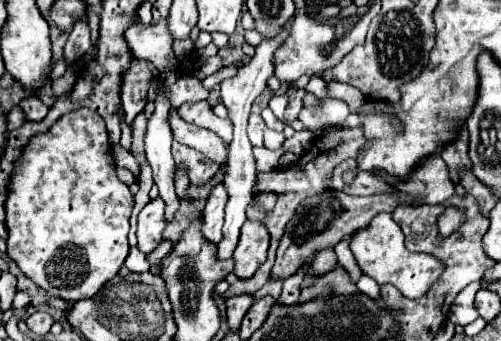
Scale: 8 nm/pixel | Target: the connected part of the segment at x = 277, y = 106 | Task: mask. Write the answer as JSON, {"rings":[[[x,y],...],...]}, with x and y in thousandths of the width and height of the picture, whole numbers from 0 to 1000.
{"rings":[[[579,249],[567,279],[563,279],[561,284],[547,282],[537,296],[535,311],[539,314],[539,320],[543,320],[551,343],[555,343],[555,349],[559,349],[561,355],[567,355],[565,337],[571,314],[575,311],[575,290],[591,267],[593,261],[587,252]]]}

